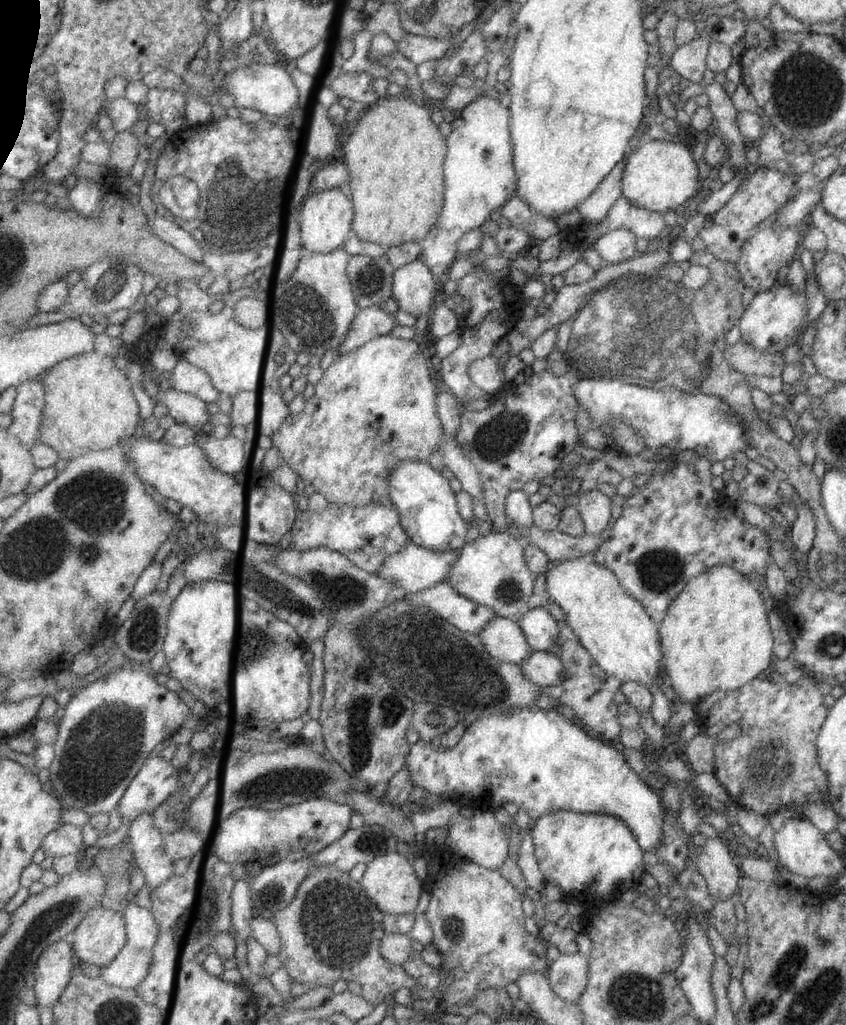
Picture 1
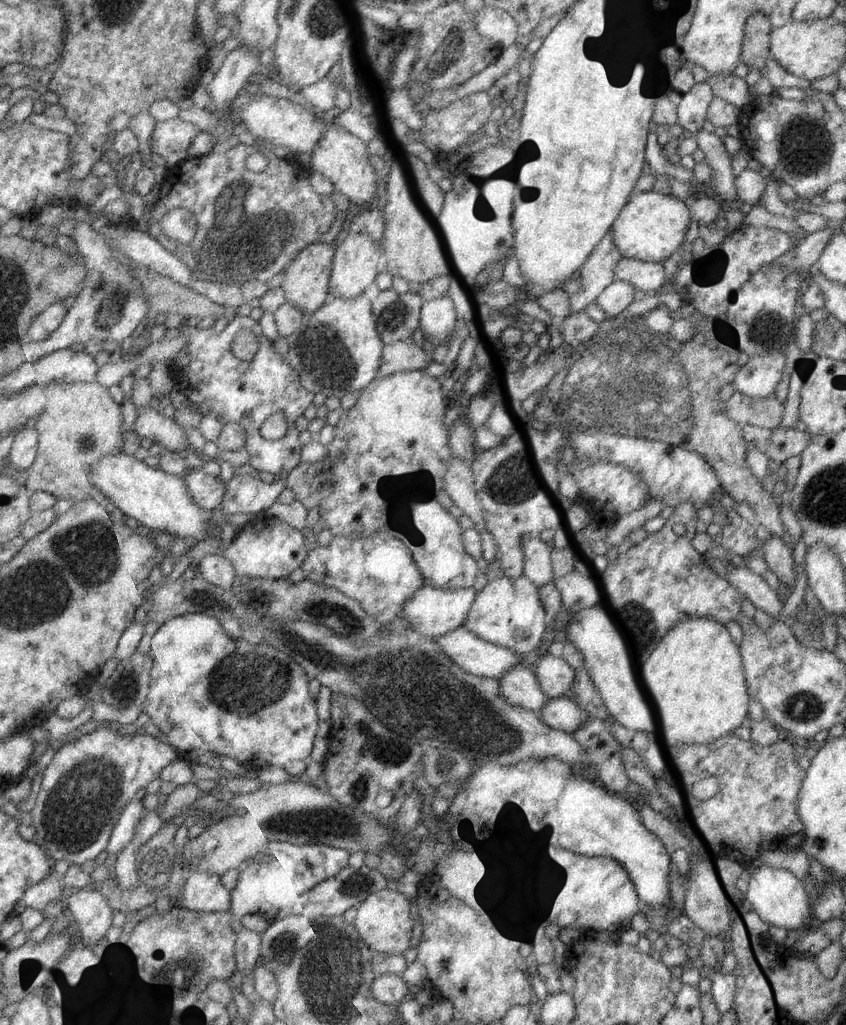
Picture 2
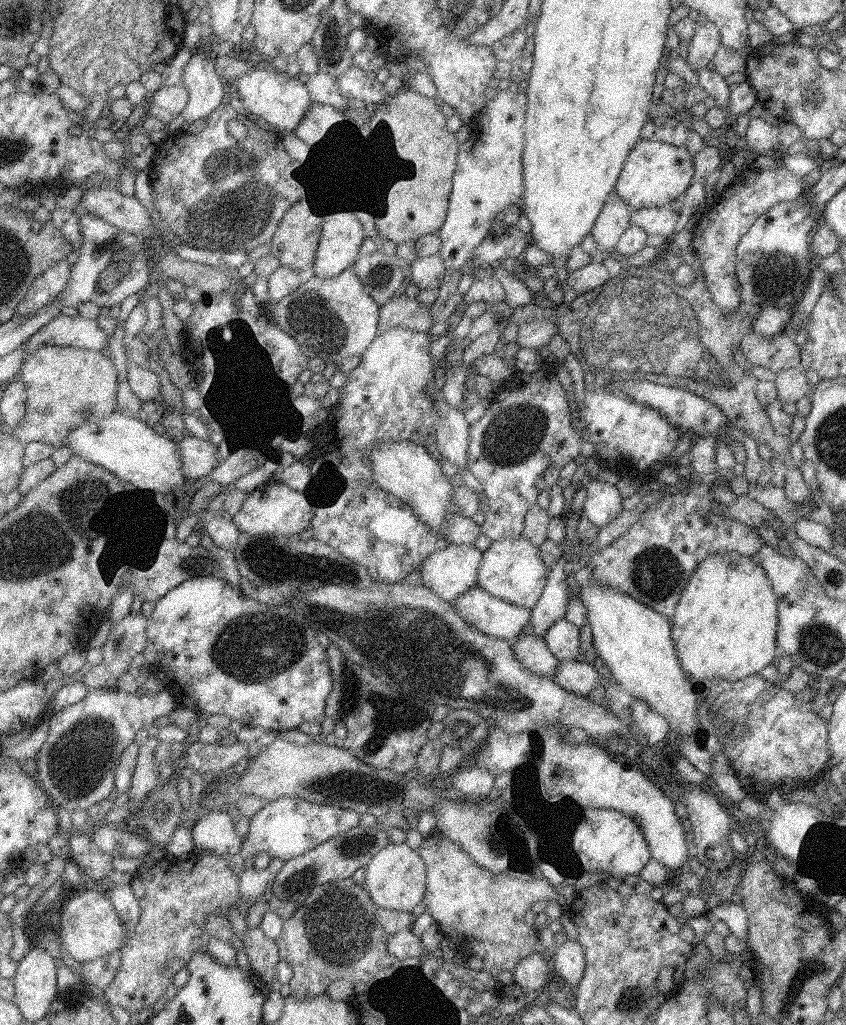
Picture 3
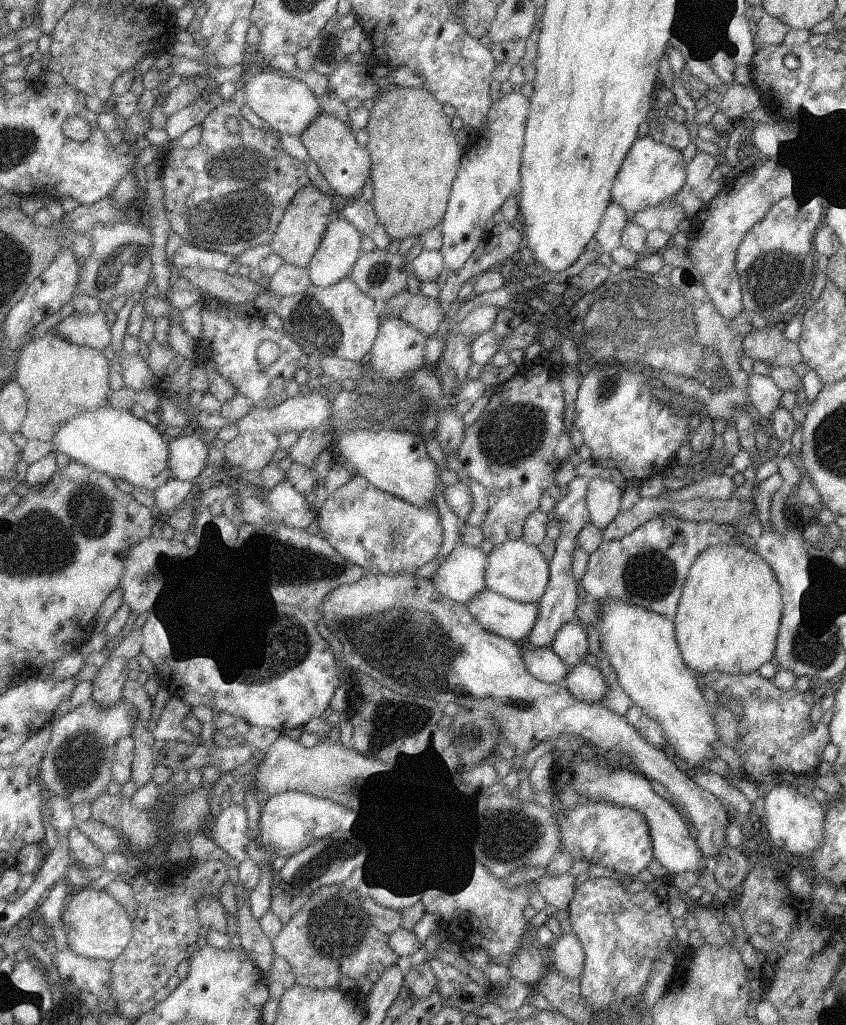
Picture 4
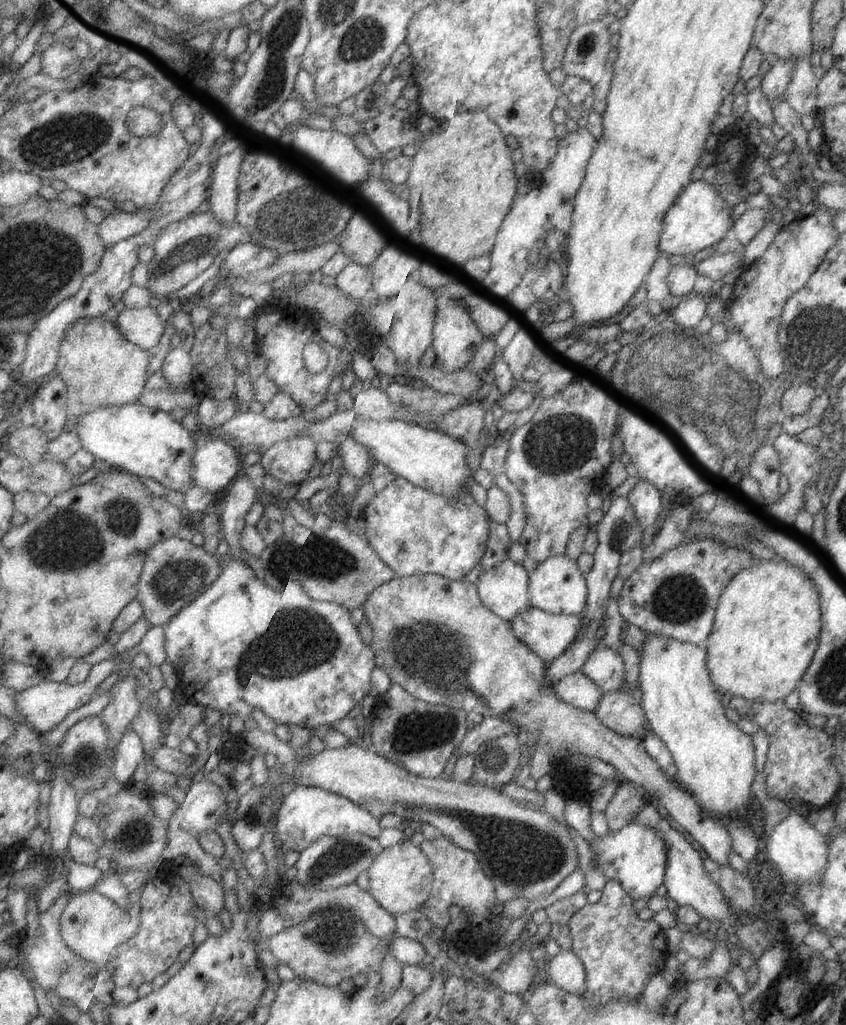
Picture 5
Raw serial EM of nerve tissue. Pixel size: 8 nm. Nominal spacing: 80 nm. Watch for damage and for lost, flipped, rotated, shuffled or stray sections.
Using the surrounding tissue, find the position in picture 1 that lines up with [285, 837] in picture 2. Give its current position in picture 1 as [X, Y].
[285, 797]

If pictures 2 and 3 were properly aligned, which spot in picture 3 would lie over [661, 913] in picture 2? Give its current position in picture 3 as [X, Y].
[671, 867]

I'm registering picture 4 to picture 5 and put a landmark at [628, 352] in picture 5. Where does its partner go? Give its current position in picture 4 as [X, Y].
[590, 305]

